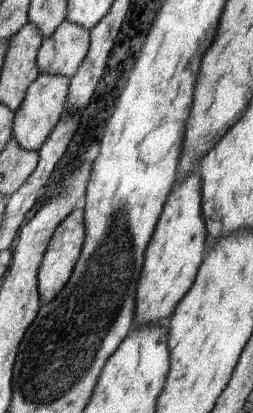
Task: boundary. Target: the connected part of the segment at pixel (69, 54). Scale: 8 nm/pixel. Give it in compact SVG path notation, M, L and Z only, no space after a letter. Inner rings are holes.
M65 19L39 47L36 63L41 73L73 78L90 47L90 32Z

